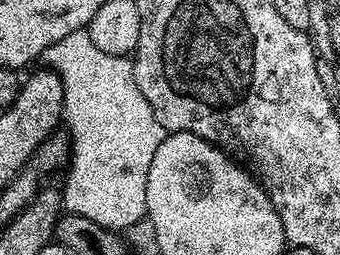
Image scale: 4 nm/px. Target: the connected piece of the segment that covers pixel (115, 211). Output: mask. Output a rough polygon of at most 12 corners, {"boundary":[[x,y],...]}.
{"boundary":[[86,29],[42,56],[63,85],[66,213],[126,232],[165,136],[130,57]]}

